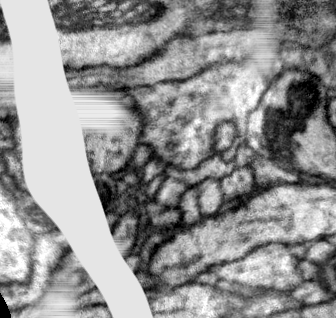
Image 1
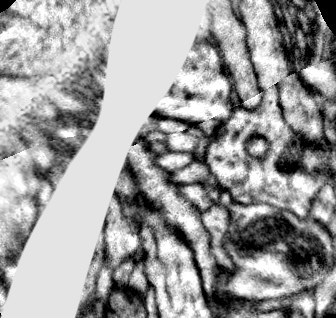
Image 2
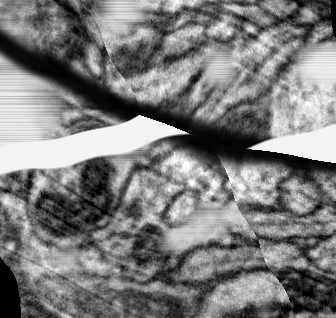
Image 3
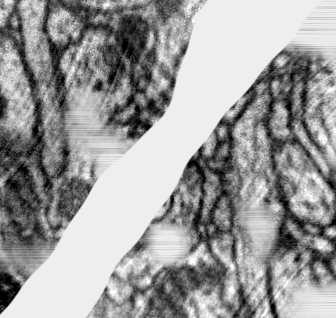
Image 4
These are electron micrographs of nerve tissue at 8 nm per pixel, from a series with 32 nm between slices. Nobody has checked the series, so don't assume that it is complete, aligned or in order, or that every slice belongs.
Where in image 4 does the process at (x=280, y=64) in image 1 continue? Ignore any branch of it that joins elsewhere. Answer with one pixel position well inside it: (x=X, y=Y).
(x=120, y=292)

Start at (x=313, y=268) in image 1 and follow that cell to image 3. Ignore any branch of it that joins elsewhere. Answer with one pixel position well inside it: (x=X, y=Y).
(x=93, y=59)

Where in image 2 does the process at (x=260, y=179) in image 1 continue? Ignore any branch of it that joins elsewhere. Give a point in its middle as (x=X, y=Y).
(x=216, y=219)

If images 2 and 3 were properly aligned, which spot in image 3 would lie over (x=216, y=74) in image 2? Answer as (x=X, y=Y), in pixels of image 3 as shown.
(x=248, y=196)

